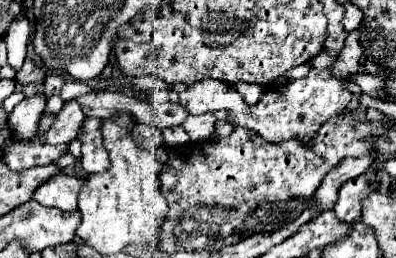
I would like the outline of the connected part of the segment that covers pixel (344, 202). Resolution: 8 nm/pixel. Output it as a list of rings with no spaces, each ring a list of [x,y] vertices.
[[[367,171],[359,177],[347,181],[339,189],[339,199],[333,207],[333,213],[337,215],[339,221],[353,223],[353,221],[361,219],[361,201],[363,201],[363,197],[367,197],[367,193],[375,191],[373,179],[375,179],[373,171]]]

